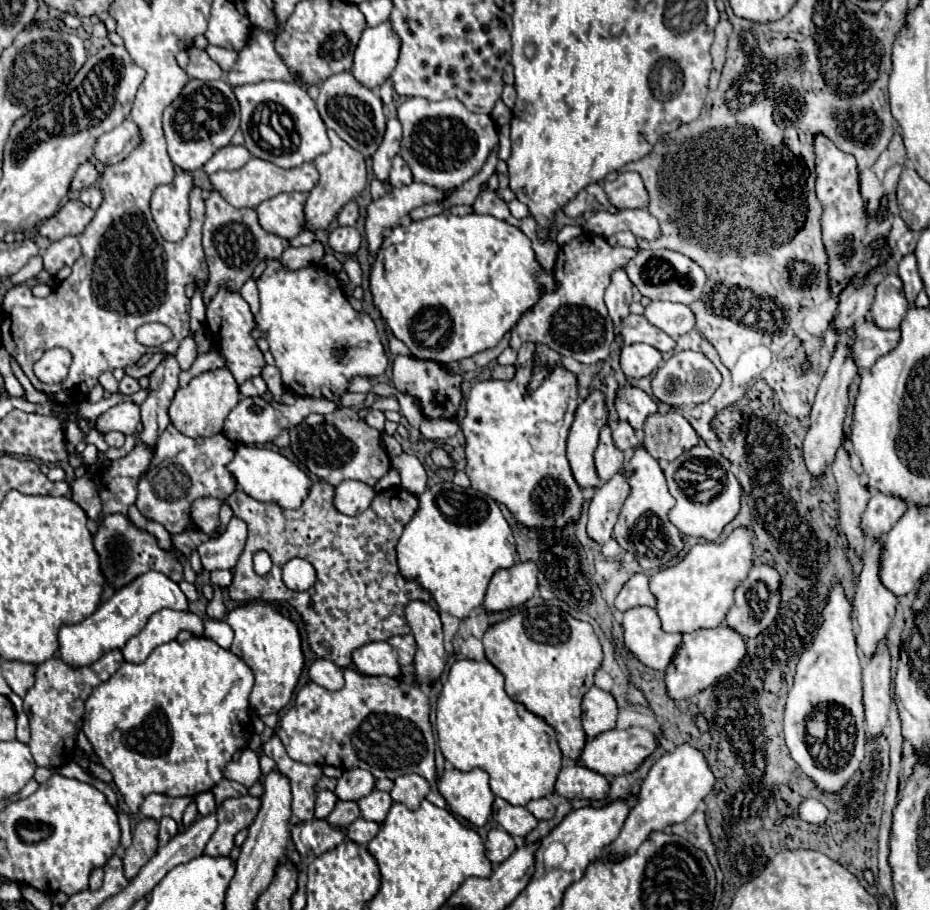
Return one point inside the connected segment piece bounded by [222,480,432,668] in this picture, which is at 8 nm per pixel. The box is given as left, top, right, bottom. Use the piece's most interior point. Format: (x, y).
(359, 597)

